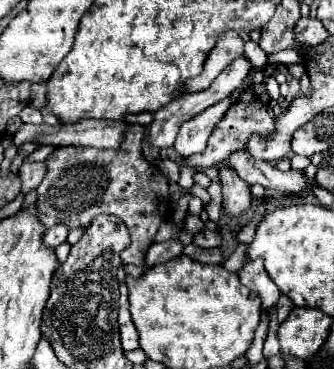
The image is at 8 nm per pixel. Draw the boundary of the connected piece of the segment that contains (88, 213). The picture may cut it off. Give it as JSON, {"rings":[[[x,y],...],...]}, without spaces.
{"rings":[[[132,124],[118,150],[98,150],[84,146],[56,148],[46,160],[46,176],[38,186],[36,218],[44,228],[66,224],[68,228],[88,226],[98,214],[114,214],[130,230],[132,242],[122,250],[122,262],[144,266],[146,250],[154,244],[160,224],[170,212],[168,180],[142,156],[142,126]]]}

